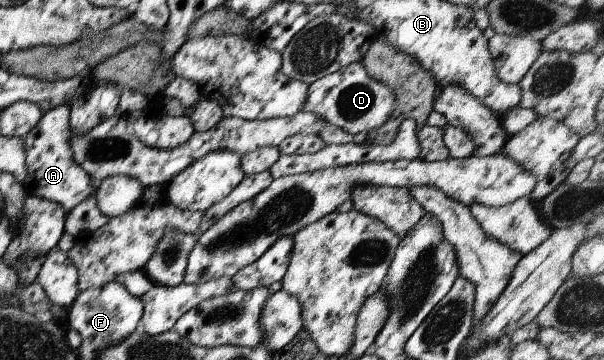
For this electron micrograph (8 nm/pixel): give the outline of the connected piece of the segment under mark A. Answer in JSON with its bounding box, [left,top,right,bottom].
[21,105,95,214]

